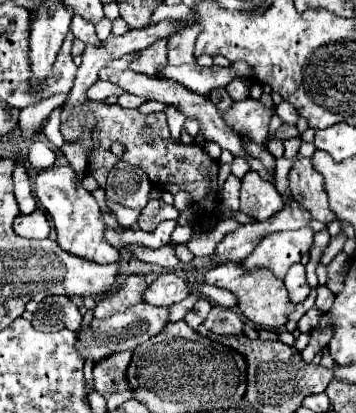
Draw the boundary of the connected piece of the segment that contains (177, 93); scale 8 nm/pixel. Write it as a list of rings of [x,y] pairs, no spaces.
[[[136,71],[112,73],[112,75],[108,75],[108,79],[110,79],[112,83],[116,83],[116,85],[120,85],[120,87],[122,87],[124,91],[128,91],[128,93],[140,95],[140,97],[144,97],[146,101],[160,101],[160,103],[172,105],[172,107],[176,107],[180,113],[184,113],[186,117],[198,119],[198,123],[200,123],[200,133],[204,135],[206,141],[216,143],[220,149],[230,151],[234,157],[244,157],[244,159],[248,161],[250,169],[256,171],[256,173],[260,173],[260,177],[264,177],[264,181],[268,179],[270,183],[276,183],[276,173],[264,169],[262,161],[256,161],[256,157],[252,157],[252,155],[244,149],[246,141],[244,141],[242,137],[238,137],[234,131],[230,131],[230,129],[224,125],[224,121],[222,121],[222,117],[220,117],[216,105],[212,105],[212,101],[208,101],[208,97],[198,95],[198,93],[192,93],[190,89],[184,89],[184,85],[180,85],[178,81],[172,81],[172,79],[152,79],[152,77],[148,77],[148,75],[144,75],[144,73],[136,73]]]

